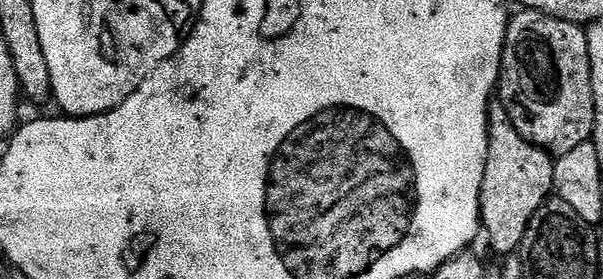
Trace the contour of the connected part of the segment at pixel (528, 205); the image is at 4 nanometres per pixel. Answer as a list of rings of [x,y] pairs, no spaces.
[[[497,101],[487,109],[487,156],[485,177],[479,190],[481,231],[487,243],[502,257],[511,257],[519,250],[529,221],[541,205],[552,198],[555,186],[555,159],[537,145],[525,141],[509,121],[509,113]]]

